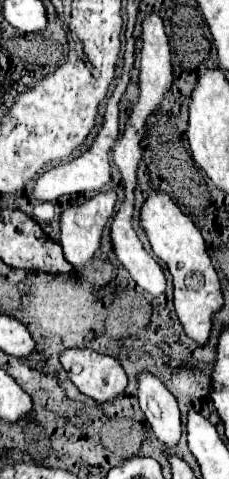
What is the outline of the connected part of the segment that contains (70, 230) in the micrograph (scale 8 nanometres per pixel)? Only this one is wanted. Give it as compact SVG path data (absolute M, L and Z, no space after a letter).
M105 190L105 192L99 192L93 198L77 204L77 206L63 208L63 212L61 212L61 238L59 238L59 244L63 246L63 254L65 254L65 260L69 264L73 264L75 268L85 266L97 254L97 250L101 248L103 228L113 218L115 202L117 202L117 192L115 190Z

